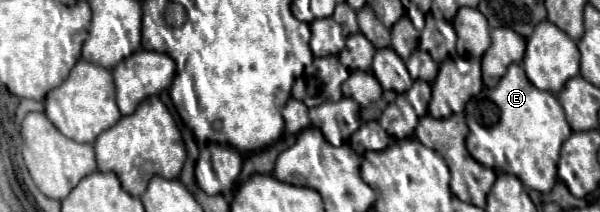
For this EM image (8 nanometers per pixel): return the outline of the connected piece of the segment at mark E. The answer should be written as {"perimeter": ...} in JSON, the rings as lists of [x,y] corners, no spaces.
{"perimeter":[[[512,64],[508,72],[504,74],[504,78],[498,82],[498,86],[482,88],[482,92],[466,104],[466,122],[470,128],[470,134],[466,138],[466,148],[476,162],[492,170],[502,170],[502,172],[518,176],[526,188],[532,188],[538,192],[552,190],[556,182],[556,164],[558,164],[560,148],[564,140],[572,134],[572,130],[564,118],[564,110],[558,98],[552,92],[538,90],[526,78],[520,64]]]}

